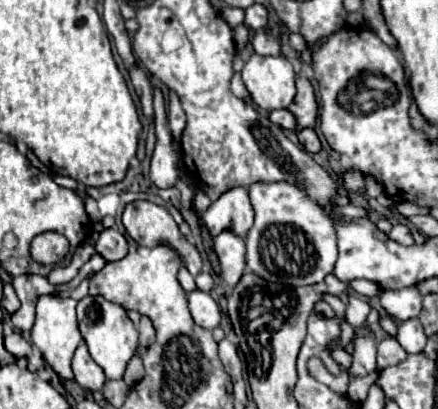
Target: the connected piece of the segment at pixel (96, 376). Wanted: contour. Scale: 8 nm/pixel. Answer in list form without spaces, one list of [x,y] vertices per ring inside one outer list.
[[[84,341],[78,345],[78,349],[76,349],[76,353],[74,353],[72,371],[74,371],[74,381],[76,381],[86,393],[100,391],[102,385],[106,383],[104,371],[102,371],[102,369],[94,363],[94,359],[90,357]]]

